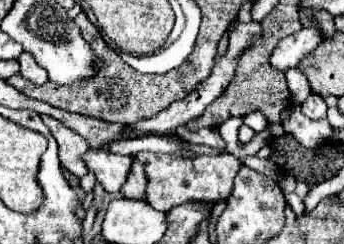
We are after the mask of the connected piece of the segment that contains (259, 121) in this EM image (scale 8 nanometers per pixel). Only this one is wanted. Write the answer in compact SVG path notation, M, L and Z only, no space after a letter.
M251 112L243 116L243 123L251 127L255 132L263 131L267 126L267 120L264 115L259 112Z

